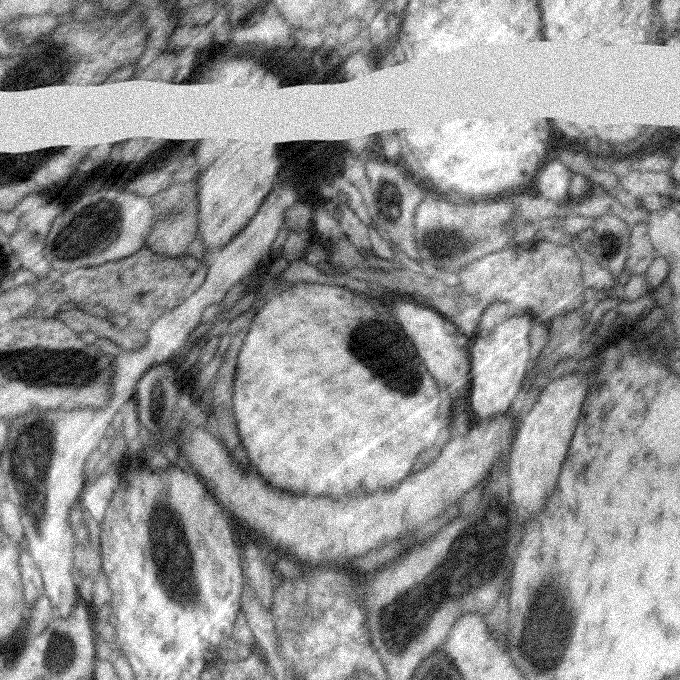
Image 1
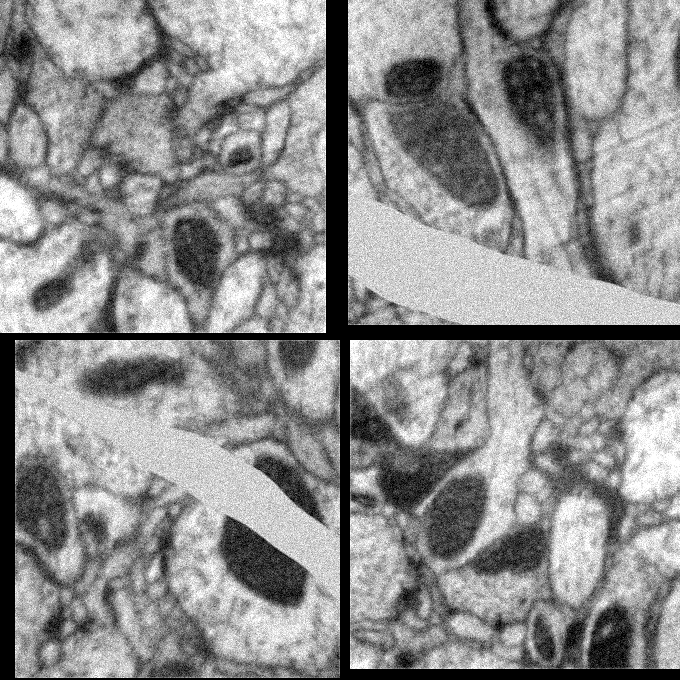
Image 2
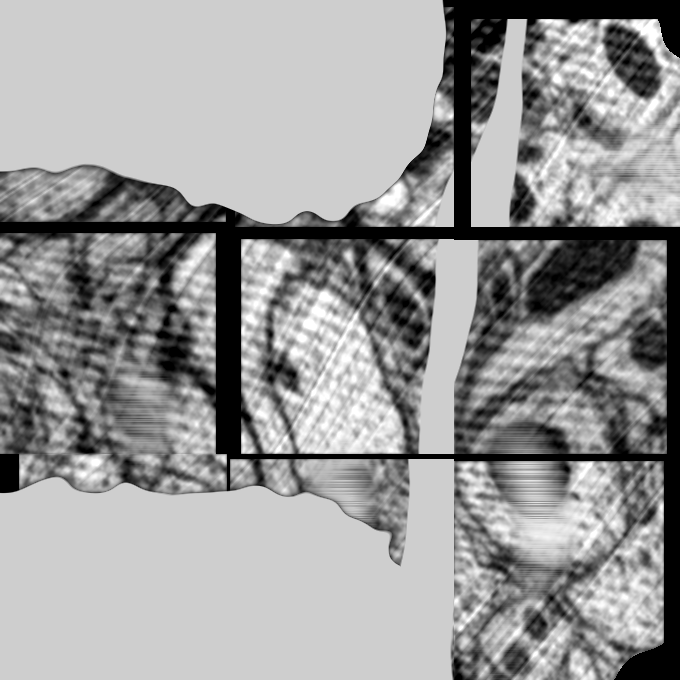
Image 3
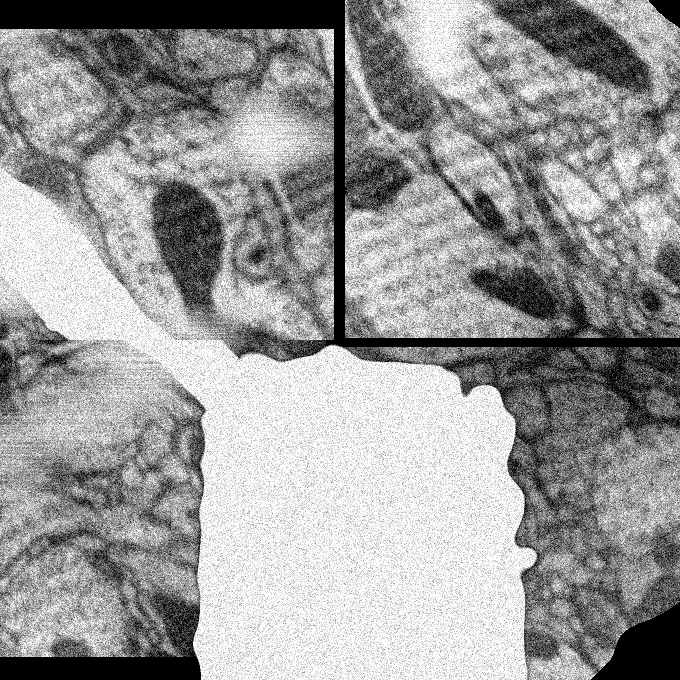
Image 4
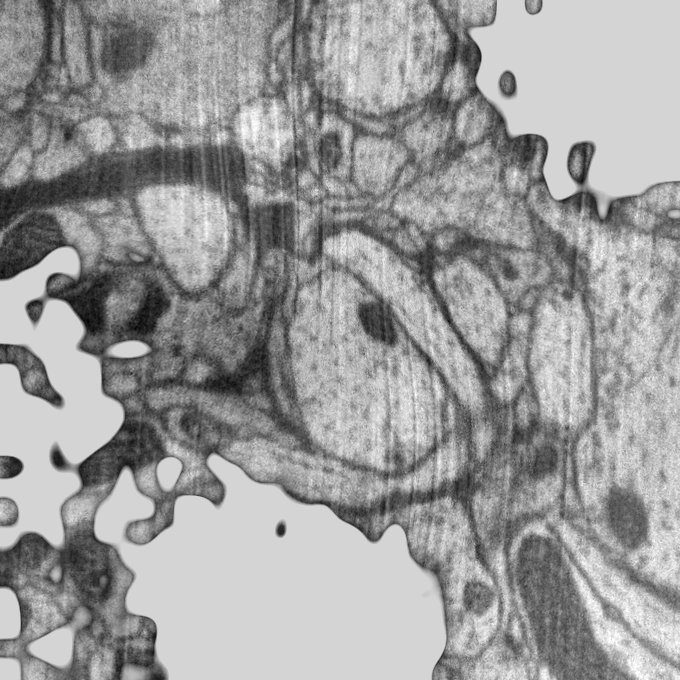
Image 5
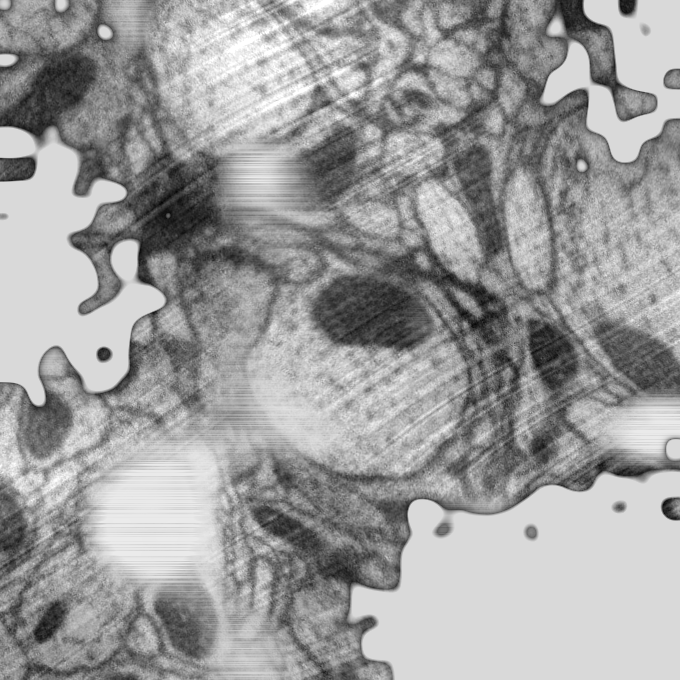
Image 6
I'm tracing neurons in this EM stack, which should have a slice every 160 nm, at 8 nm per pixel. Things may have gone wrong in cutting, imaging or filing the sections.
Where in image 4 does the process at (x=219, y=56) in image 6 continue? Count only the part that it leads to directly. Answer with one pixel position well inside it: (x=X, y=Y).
(x=649, y=479)

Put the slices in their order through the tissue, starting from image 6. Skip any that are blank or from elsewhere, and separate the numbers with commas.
6, 1, 5, 3, 2, 4

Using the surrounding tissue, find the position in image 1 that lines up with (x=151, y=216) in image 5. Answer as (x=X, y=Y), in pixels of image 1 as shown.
(x=218, y=179)

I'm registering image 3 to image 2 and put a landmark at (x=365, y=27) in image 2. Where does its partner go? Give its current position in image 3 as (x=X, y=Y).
(x=350, y=416)

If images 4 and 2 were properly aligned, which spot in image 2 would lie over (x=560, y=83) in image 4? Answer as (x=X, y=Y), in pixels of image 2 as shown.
(x=672, y=15)

